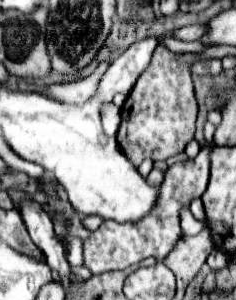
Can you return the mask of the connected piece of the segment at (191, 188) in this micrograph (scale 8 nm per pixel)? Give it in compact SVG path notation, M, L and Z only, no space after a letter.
M203 143L203 149L195 159L175 163L163 173L163 183L159 185L159 195L155 201L155 207L141 217L139 221L119 223L119 221L103 221L99 231L91 233L89 239L83 241L83 267L87 267L93 275L105 273L105 271L123 271L131 265L141 263L147 257L155 257L157 261L163 261L169 251L175 247L175 243L181 237L181 225L179 225L179 213L183 207L189 207L189 203L195 197L201 197L209 183L209 155L211 143Z

